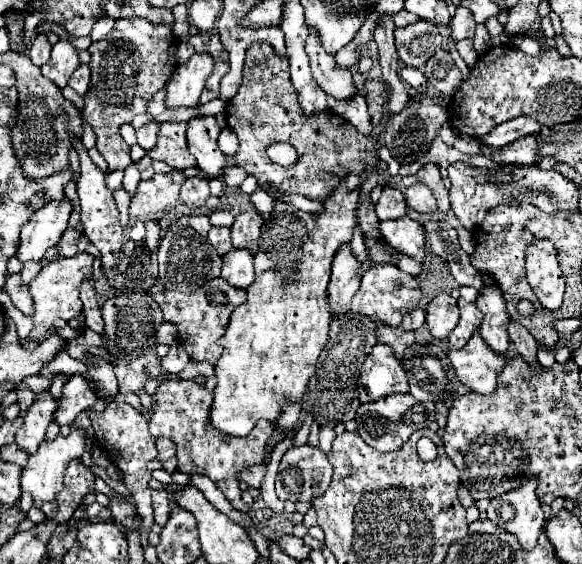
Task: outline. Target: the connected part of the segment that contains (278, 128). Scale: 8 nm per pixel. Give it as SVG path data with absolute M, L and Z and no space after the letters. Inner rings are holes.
M267 42L251 44L245 56L243 82L225 108L227 126L237 132L241 144L237 154L233 156L235 164L241 166L247 174L255 176L261 188L265 182L273 182L285 194L303 194L309 200L325 202L325 198L339 186L339 182L347 174L365 174L365 164L359 162L359 152L377 150L377 136L381 132L379 122L383 120L383 102L387 98L387 88L383 88L383 82L379 80L369 80L365 88L373 122L371 136L359 134L353 124L331 112L307 118L297 104L295 88L289 78L287 58L279 56ZM273 142L291 144L301 156L299 162L291 168L281 168L273 164L265 154L267 146Z

